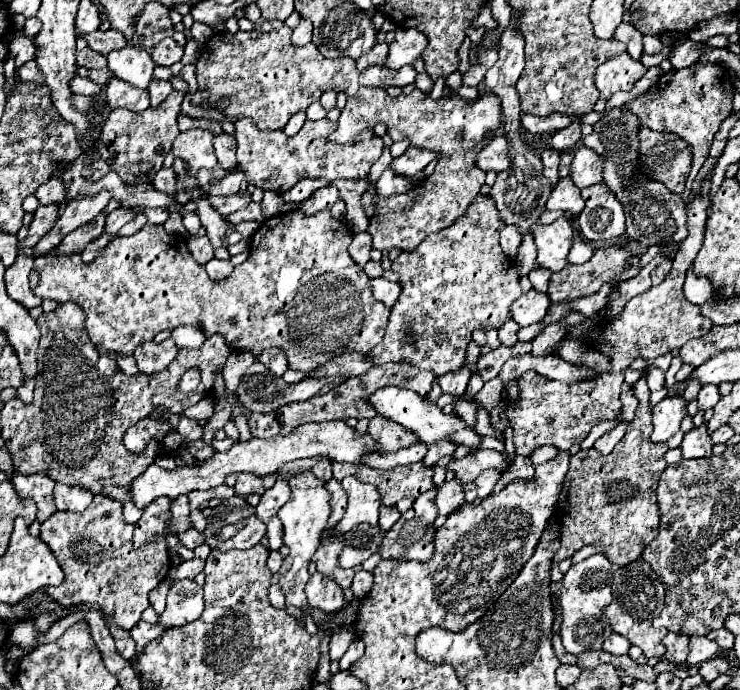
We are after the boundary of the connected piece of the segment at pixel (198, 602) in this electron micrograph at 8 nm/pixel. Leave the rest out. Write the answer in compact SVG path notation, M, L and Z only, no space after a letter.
M189 579L175 581L169 589L167 607L163 615L159 617L159 625L165 629L183 627L195 619L199 619L203 613L203 589Z

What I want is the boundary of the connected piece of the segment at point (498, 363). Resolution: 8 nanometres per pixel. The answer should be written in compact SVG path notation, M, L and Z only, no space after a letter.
M517 341L513 347L497 347L493 351L489 351L486 355L481 355L477 361L477 369L479 374L485 381L493 379L499 375L499 369L503 367L503 363L509 357L517 357L517 355L525 355L531 351L531 343L521 343Z

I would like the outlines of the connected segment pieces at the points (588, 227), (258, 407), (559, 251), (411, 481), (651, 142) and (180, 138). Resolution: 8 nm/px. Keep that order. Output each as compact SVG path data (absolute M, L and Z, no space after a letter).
M603 183L581 189L585 209L579 213L579 227L587 241L599 241L605 245L615 243L625 233L623 205Z
M255 361L243 375L239 387L237 387L237 397L239 397L239 403L243 407L247 407L249 411L253 413L271 413L275 409L279 409L281 405L287 405L289 401L307 401L311 397L317 397L317 395L323 395L331 389L335 389L337 385L341 385L347 377L329 377L329 379L303 379L299 383L285 383L281 377L273 375L261 361Z
M561 217L551 225L537 225L533 229L537 245L537 263L551 271L561 271L569 261L567 255L573 245L573 227L569 219Z
M423 461L409 463L395 469L371 469L367 465L359 465L359 481L371 483L379 489L383 497L383 505L395 505L405 497L419 497L429 491L433 485L433 467L425 467Z
M647 127L639 129L639 167L653 181L663 183L669 191L681 195L685 189L687 173L691 171L691 149L687 149L687 141L675 137L667 131L653 131Z
M189 129L179 133L173 141L173 155L187 163L189 173L197 173L199 169L213 169L217 165L217 157L213 151L213 135L207 129Z

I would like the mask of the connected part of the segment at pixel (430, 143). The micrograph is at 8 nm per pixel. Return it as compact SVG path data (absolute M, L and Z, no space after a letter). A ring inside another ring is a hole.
M363 87L357 95L347 99L347 105L343 107L337 123L337 131L331 133L333 143L347 143L361 131L373 129L377 123L385 123L387 133L393 141L401 141L407 137L411 139L413 147L437 151L439 155L449 155L455 151L477 147L485 139L485 135L493 135L503 121L499 97L495 97L493 93L481 95L475 101L465 101L457 95L433 101L419 89L415 89L411 95L389 97L385 89Z

